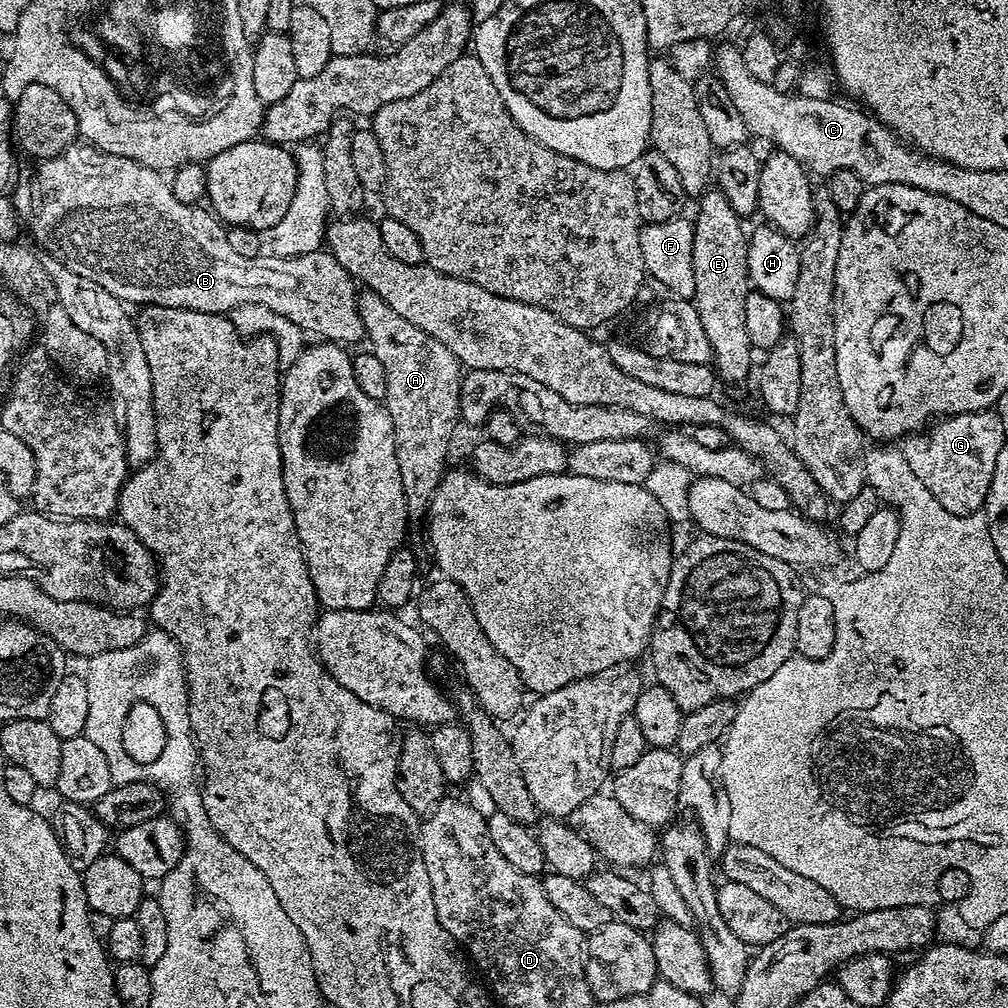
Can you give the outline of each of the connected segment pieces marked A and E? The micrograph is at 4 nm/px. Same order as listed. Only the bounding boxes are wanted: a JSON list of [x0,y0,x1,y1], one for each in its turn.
[[356,290,462,521],[692,190,754,384]]

